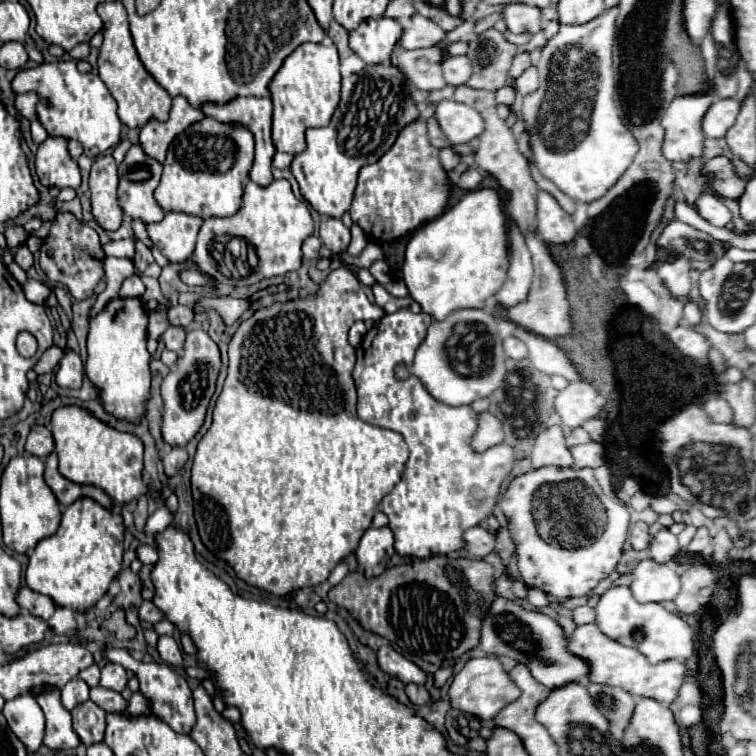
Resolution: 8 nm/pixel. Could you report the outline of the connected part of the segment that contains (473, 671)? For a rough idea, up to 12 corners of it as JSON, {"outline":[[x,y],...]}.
{"outline":[[496,656],[470,658],[450,704],[492,720],[520,688]]}

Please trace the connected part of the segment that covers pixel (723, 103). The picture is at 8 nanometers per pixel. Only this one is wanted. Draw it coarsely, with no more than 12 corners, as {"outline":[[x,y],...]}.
{"outline":[[718,98],[704,116],[706,138],[724,138],[740,102]]}

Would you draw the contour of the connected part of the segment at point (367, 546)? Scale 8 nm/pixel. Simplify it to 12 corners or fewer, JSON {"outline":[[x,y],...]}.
{"outline":[[388,526],[368,528],[356,550],[366,576],[382,574],[394,556]]}

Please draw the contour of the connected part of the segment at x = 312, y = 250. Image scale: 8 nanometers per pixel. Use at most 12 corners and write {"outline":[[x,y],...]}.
{"outline":[[318,236],[306,238],[302,254],[306,260],[320,258]]}

